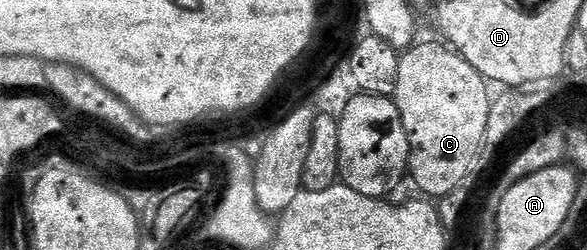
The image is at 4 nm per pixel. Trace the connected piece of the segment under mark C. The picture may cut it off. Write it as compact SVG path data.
M422 42L402 51L393 100L397 104L397 112L401 112L401 124L405 124L411 149L410 181L415 181L416 188L423 193L420 195L438 200L453 192L453 188L457 188L457 184L461 184L465 176L471 173L471 165L478 158L479 149L484 146L493 94L487 91L487 79L481 77L477 68L473 68L473 64L466 62L450 45Z

